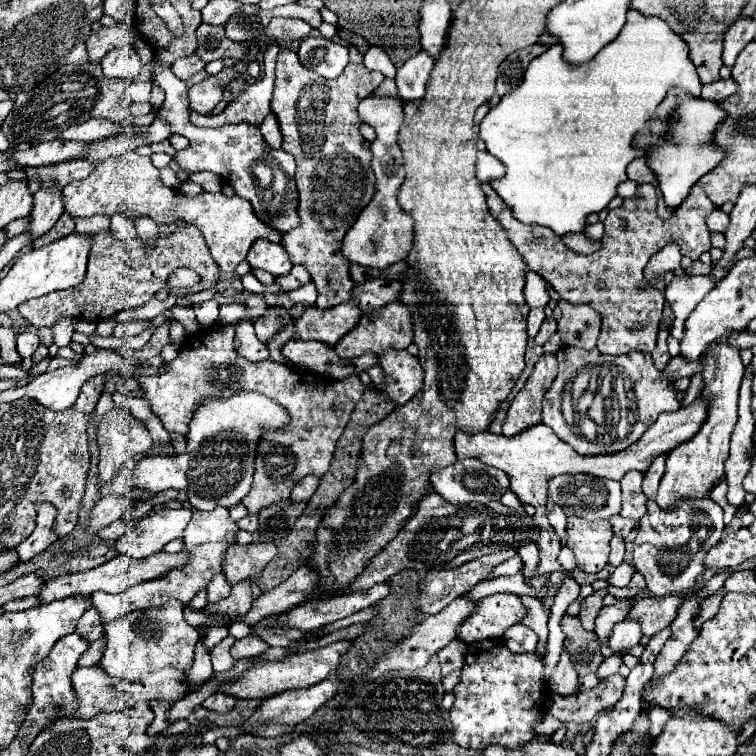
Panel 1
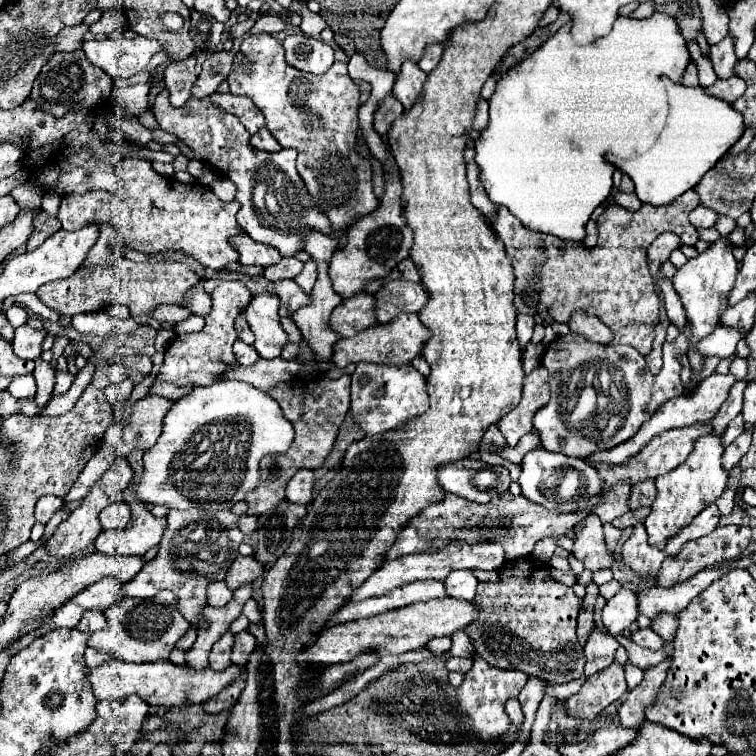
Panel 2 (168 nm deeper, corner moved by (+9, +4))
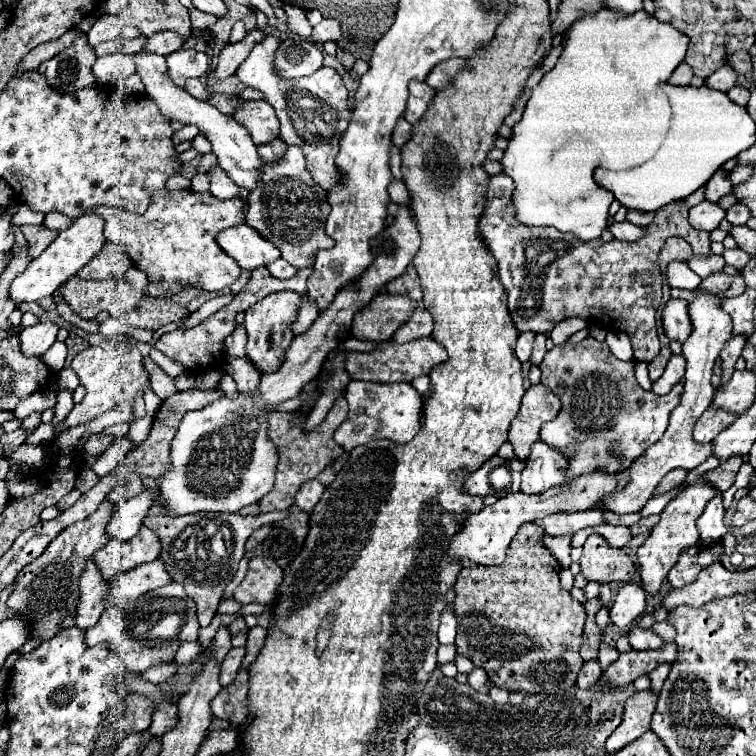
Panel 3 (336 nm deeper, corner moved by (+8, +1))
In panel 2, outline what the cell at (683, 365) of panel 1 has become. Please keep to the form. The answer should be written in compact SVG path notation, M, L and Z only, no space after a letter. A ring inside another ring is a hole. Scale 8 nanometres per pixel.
M719 326L709 338L701 340L699 352L703 356L719 356L719 358L729 358L735 354L735 346L741 340L741 332L733 328L723 328Z

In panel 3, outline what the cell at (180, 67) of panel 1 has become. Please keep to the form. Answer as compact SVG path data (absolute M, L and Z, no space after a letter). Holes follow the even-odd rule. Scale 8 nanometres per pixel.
M186 79L184 89L186 89L192 97L196 97L196 99L202 99L202 101L208 99L208 89L206 89L206 85L204 85L202 79Z

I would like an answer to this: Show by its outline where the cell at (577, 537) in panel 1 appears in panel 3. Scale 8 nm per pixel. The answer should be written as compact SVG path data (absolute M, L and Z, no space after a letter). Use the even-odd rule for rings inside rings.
M590 535L586 539L580 569L588 581L600 583L630 583L636 575L632 559L622 549L610 547L602 535Z

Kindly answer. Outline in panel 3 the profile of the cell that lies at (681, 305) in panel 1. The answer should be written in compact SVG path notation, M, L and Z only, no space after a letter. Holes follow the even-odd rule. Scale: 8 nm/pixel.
M586 337L578 345L554 345L540 363L540 369L542 383L562 401L560 413L542 425L540 439L568 457L568 473L572 477L588 473L596 465L628 469L636 457L660 441L668 427L670 411L680 403L684 391L682 383L676 383L668 395L648 395L634 377L636 363L616 359L602 341L592 337ZM600 407L610 411L608 419L600 417Z

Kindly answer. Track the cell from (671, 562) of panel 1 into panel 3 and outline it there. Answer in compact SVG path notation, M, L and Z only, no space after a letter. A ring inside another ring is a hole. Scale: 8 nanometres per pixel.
M716 495L696 523L700 537L704 541L720 541L726 535L726 525L722 519L724 519L724 505L722 505L722 497Z

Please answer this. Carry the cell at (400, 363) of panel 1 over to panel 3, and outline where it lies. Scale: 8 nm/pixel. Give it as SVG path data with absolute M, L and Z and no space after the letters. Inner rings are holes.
M352 379L346 385L346 399L350 405L348 417L334 433L334 441L346 451L352 451L354 447L364 445L372 439L408 443L420 429L424 397L412 387L412 383L372 383Z

